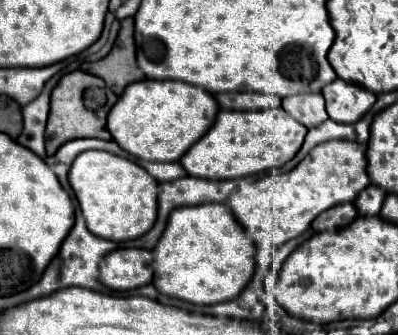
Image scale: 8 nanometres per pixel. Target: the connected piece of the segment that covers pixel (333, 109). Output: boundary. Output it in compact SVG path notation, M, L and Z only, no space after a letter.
M335 79L335 83L323 87L321 93L327 101L329 117L337 123L357 123L377 99L371 91L343 79Z

